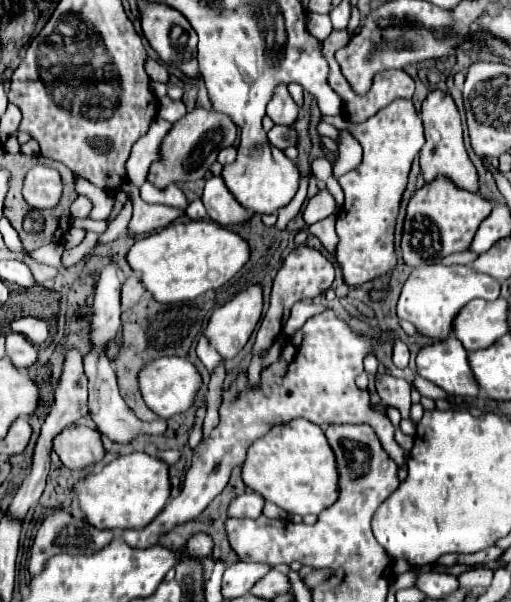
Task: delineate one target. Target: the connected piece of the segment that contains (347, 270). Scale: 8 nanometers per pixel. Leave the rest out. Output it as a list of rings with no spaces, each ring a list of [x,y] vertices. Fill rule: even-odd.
[[[394,101],[362,125],[354,125],[343,115],[322,115],[322,118],[338,130],[352,133],[364,149],[362,163],[340,177],[346,201],[336,221],[336,233],[340,237],[336,255],[344,273],[344,281],[348,285],[362,285],[396,267],[396,219],[408,185],[412,161],[424,145],[424,129],[412,101]]]

